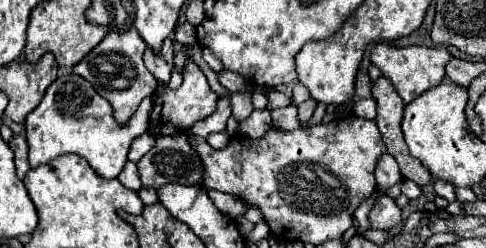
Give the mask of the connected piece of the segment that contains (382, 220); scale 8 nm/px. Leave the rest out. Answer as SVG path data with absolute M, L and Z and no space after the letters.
M380 195L380 199L374 203L370 211L372 229L392 229L400 221L402 221L402 209L396 205L396 201L388 195Z

